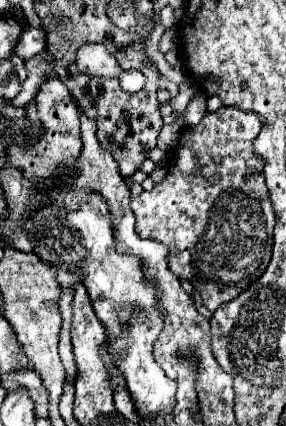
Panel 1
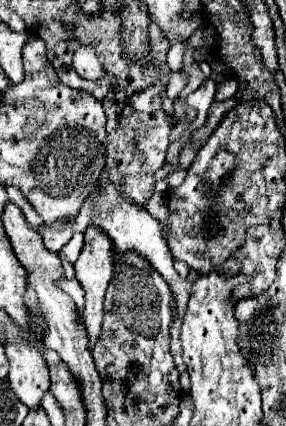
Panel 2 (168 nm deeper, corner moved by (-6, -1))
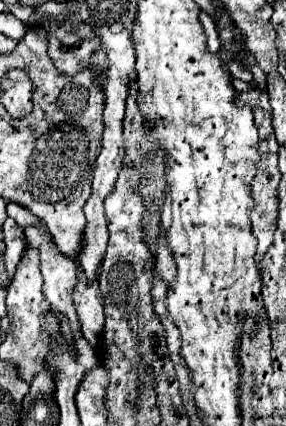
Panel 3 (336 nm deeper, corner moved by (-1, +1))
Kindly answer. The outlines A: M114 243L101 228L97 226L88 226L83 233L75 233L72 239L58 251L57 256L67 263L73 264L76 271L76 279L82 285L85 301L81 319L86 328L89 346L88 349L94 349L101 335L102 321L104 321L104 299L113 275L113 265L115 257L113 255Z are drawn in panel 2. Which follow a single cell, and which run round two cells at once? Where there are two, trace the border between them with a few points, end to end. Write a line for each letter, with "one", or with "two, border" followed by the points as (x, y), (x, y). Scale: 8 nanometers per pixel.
A: two, border (83, 233), (83, 245), (73, 265)

